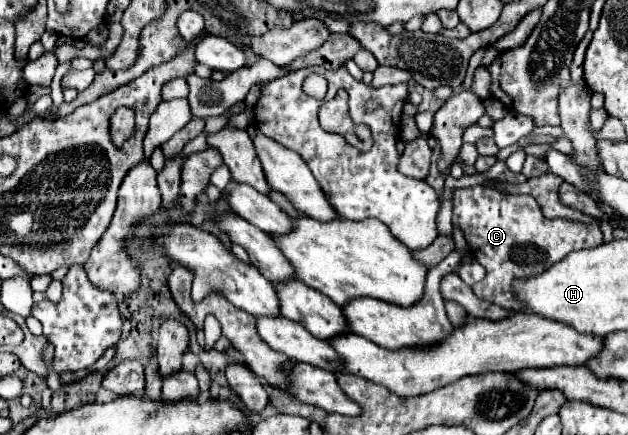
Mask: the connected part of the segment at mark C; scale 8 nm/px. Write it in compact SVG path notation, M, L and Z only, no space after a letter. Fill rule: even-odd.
M482 185L452 191L452 223L462 229L470 253L486 269L486 277L472 285L472 291L494 305L504 309L516 309L510 283L514 277L530 277L552 267L564 255L590 249L602 243L602 231L598 227L586 227L568 219L548 219L540 211L540 205L532 195L524 193L500 193Z

